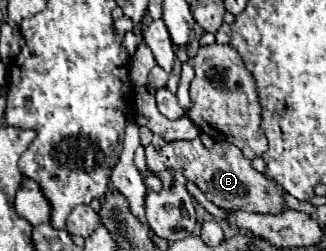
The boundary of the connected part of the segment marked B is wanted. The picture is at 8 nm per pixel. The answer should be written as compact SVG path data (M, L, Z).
M200 137L192 141L174 141L166 143L162 151L154 149L152 145L146 147L146 165L150 171L158 173L162 169L180 169L184 177L200 187L200 191L220 209L242 209L252 213L282 213L286 211L284 205L284 189L276 185L276 181L264 177L252 167L252 161L244 157L244 153L228 143L220 141L214 143L210 149L202 145Z

